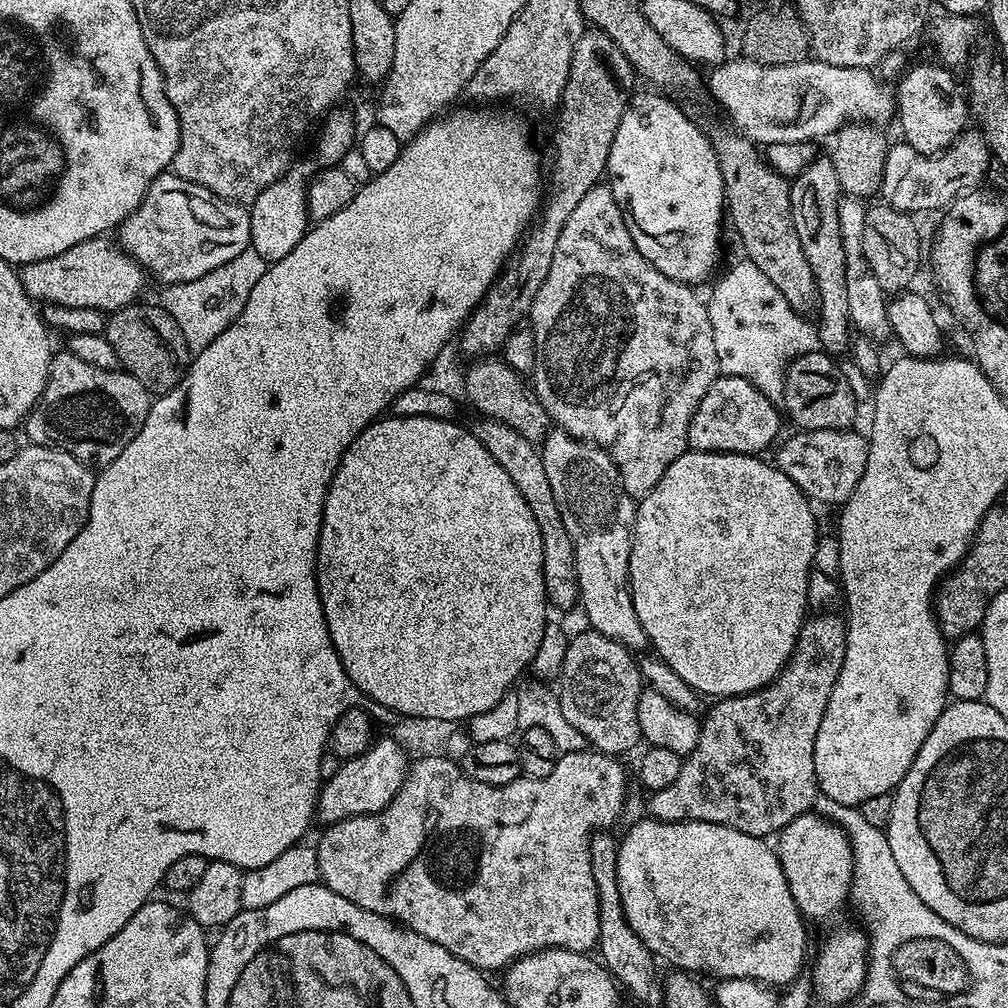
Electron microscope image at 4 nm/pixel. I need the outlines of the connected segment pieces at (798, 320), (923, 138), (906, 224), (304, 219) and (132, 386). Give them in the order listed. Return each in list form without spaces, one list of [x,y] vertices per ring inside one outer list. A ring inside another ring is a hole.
[[[746,258],[740,261],[717,282],[712,288],[712,293],[706,296],[708,313],[710,314],[710,330],[714,330],[714,350],[718,350],[718,362],[721,373],[725,376],[737,376],[746,378],[766,398],[773,402],[780,402],[784,399],[784,374],[789,364],[795,356],[801,356],[807,352],[815,352],[820,348],[820,339],[815,327],[811,323],[807,324],[805,317],[801,313],[795,312],[786,302],[786,298],[778,292],[778,286],[754,266]]]
[[[913,63],[908,71],[900,77],[898,89],[895,91],[896,112],[900,116],[900,128],[904,131],[903,143],[909,144],[923,156],[935,156],[937,152],[945,152],[954,141],[965,131],[964,116],[969,115],[968,102],[963,91],[956,89],[956,80],[951,71],[943,63],[916,64]]]
[[[877,202],[869,207],[864,213],[864,225],[862,226],[862,254],[874,278],[878,278],[878,286],[886,294],[899,294],[907,292],[913,287],[912,279],[916,276],[916,271],[920,268],[920,232],[916,229],[916,224],[911,215],[907,212],[894,210],[889,204]]]
[[[293,163],[292,167],[280,179],[273,182],[258,198],[254,198],[250,205],[248,217],[250,218],[250,234],[252,243],[250,247],[262,258],[269,262],[278,258],[286,258],[294,246],[303,238],[310,227],[308,218],[308,181],[313,175],[314,168],[308,164]]]
[[[57,351],[49,366],[49,378],[28,416],[22,421],[22,431],[34,444],[60,448],[96,470],[114,462],[126,446],[142,430],[153,397],[129,372],[102,370],[82,362],[73,352]]]

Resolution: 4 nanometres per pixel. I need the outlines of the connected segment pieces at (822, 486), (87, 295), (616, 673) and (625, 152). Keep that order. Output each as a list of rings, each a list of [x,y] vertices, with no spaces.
[[[803,430],[793,431],[793,436],[775,449],[774,463],[781,468],[802,489],[804,495],[813,501],[821,500],[824,504],[842,506],[854,494],[854,486],[858,486],[858,478],[862,478],[862,470],[866,470],[868,457],[868,441],[856,430]]]
[[[95,236],[86,242],[78,242],[78,246],[70,246],[70,250],[62,250],[62,254],[54,254],[54,258],[23,265],[18,273],[25,293],[33,302],[93,308],[105,314],[137,303],[141,299],[146,273],[135,258],[127,256],[113,241],[112,244],[104,236]]]
[[[585,630],[571,637],[566,650],[565,664],[562,675],[559,677],[558,695],[562,714],[584,735],[585,741],[595,751],[609,754],[620,754],[616,752],[628,752],[637,743],[641,743],[642,737],[638,726],[638,698],[642,691],[642,677],[640,675],[639,663],[632,660],[633,653],[623,648],[616,640],[606,638],[601,632]]]
[[[647,91],[631,97],[622,122],[618,122],[618,134],[614,134],[614,146],[610,146],[606,180],[642,258],[666,274],[666,278],[696,286],[715,270],[716,255],[720,252],[720,223],[726,220],[722,170],[710,136],[708,140],[707,134],[672,101],[675,99]]]

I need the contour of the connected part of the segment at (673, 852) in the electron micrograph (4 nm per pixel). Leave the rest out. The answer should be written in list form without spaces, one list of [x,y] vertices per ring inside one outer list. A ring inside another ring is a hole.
[[[641,818],[627,825],[628,833],[619,837],[620,849],[618,850],[618,894],[622,894],[622,906],[626,914],[626,922],[630,922],[630,930],[634,930],[634,934],[638,934],[638,938],[642,938],[642,942],[646,942],[646,946],[652,951],[653,956],[661,961],[669,960],[676,970],[683,970],[689,974],[701,974],[705,972],[708,976],[716,976],[720,980],[729,980],[730,978],[746,978],[747,980],[756,980],[760,984],[769,986],[777,986],[776,984],[791,985],[792,981],[801,975],[800,967],[804,964],[804,947],[808,944],[808,936],[804,933],[805,917],[800,915],[798,906],[794,902],[794,894],[790,894],[790,886],[786,882],[786,874],[782,874],[782,866],[780,865],[780,857],[776,855],[773,845],[767,839],[751,836],[750,834],[742,834],[738,830],[734,830],[725,824],[711,824],[710,822],[694,822],[693,820],[683,820],[675,824],[674,822],[666,822],[665,820],[653,820],[651,818]]]

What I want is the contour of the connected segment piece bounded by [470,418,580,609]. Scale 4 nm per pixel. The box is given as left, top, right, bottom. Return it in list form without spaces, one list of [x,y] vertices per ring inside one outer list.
[[[476,418],[470,424],[470,431],[490,455],[494,462],[510,474],[510,482],[518,486],[518,494],[526,498],[526,506],[530,506],[530,514],[534,514],[534,522],[538,522],[538,530],[542,534],[542,574],[548,595],[548,603],[553,609],[576,608],[580,599],[578,586],[578,570],[576,569],[576,551],[574,542],[570,542],[570,534],[566,534],[566,525],[562,523],[562,514],[558,514],[558,502],[554,502],[554,494],[546,475],[546,466],[540,457],[541,449],[535,443],[522,438],[516,430],[491,418]]]

